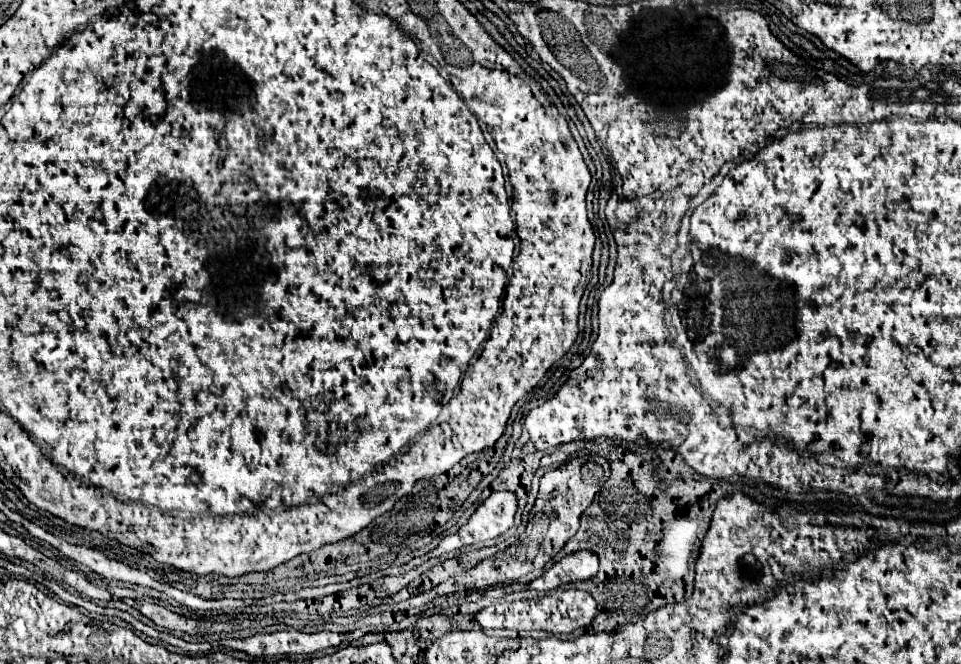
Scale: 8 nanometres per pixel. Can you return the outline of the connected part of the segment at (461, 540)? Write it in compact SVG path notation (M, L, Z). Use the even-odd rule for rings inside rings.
M494 491L468 519L464 527L460 527L454 535L443 538L440 544L431 552L412 559L404 566L410 570L421 563L445 553L459 550L462 546L478 541L494 539L506 533L514 525L514 513L518 509L518 499L510 491Z

